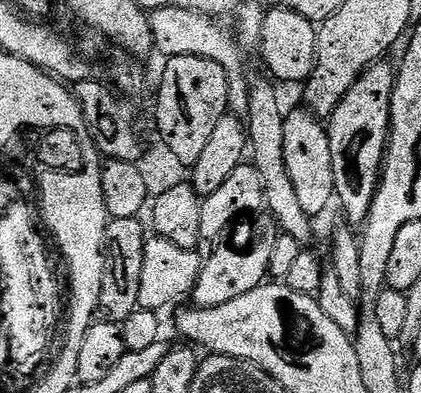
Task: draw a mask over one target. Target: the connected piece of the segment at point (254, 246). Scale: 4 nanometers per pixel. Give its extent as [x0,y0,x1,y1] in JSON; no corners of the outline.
[190,216,278,309]

